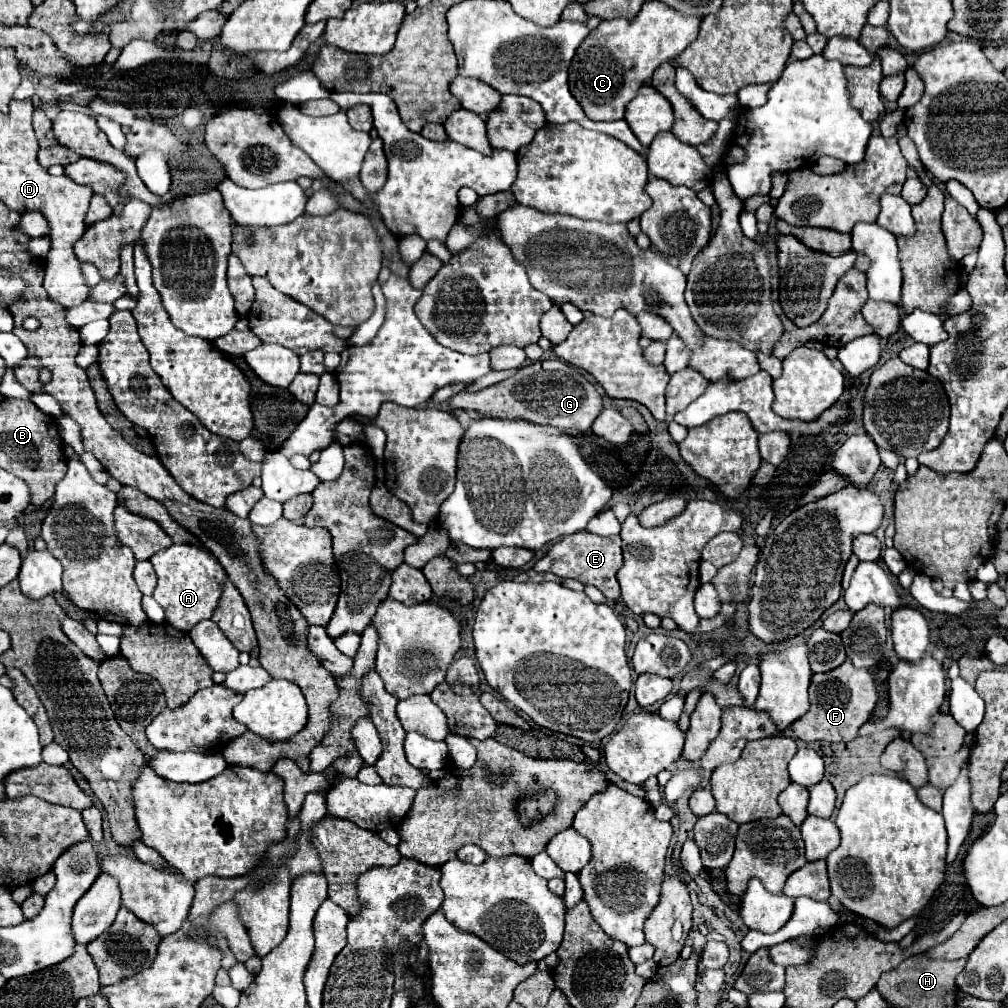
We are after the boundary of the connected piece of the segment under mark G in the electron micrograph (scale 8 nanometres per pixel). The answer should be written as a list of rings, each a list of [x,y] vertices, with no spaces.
[[[558,358],[534,362],[518,370],[512,378],[478,392],[460,390],[448,402],[452,408],[464,408],[502,418],[524,418],[538,424],[552,424],[564,430],[582,430],[582,432],[590,430],[592,422],[604,408],[604,400],[594,388],[594,384],[586,376],[582,376],[578,368]]]

